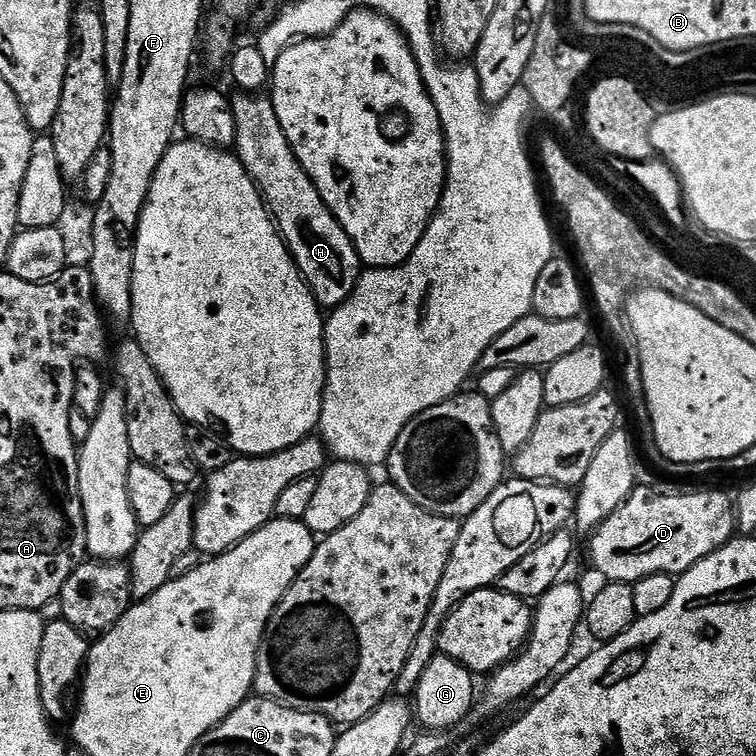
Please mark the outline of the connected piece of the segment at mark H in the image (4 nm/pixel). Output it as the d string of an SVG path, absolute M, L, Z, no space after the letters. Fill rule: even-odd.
M240 92L231 97L231 103L236 127L234 148L242 166L260 189L292 260L308 283L308 289L325 309L336 308L352 296L362 271L352 239L336 221L304 167L297 162L271 99L264 94Z

